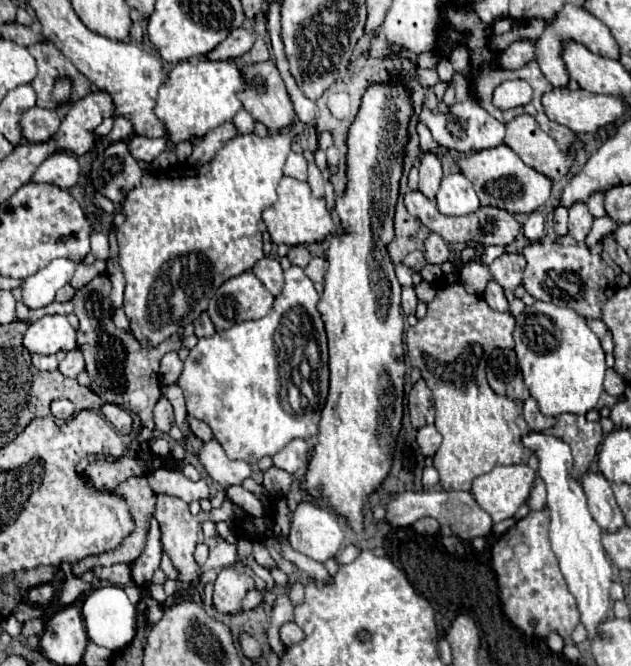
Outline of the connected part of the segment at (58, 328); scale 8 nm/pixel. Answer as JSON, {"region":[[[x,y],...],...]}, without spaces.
{"region":[[[44,316],[28,324],[22,346],[30,354],[56,354],[76,348],[76,330],[66,316]]]}

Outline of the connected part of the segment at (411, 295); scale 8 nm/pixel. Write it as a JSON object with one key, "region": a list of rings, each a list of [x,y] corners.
{"region":[[[414,286],[402,288],[402,310],[404,310],[406,316],[416,312],[416,304],[418,304],[418,298],[416,298],[416,292],[414,292]]]}

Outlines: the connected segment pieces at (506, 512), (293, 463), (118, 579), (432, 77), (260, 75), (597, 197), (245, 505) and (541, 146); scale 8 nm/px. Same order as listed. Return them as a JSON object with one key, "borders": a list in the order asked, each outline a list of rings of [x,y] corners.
{"borders":[[[[496,466],[488,474],[482,474],[472,484],[472,496],[486,510],[494,524],[512,518],[516,510],[526,504],[534,488],[536,472],[526,466]]],[[[292,440],[290,444],[286,444],[280,452],[276,452],[272,456],[274,466],[286,470],[288,474],[294,474],[298,468],[304,466],[308,454],[308,442],[306,440]]],[[[114,564],[114,566],[108,566],[108,568],[94,568],[94,574],[98,580],[104,580],[108,584],[114,584],[114,586],[120,586],[120,588],[126,588],[126,586],[136,586],[134,580],[132,580],[132,574],[130,574],[130,566],[128,564]]],[[[416,68],[416,76],[420,78],[420,84],[422,84],[424,88],[432,88],[432,86],[436,86],[436,84],[440,82],[440,78],[438,78],[438,74],[436,74],[434,68],[432,68],[432,70]]],[[[272,60],[244,64],[240,68],[240,74],[242,74],[242,80],[244,80],[244,90],[238,92],[238,98],[240,98],[240,102],[244,104],[244,108],[250,112],[250,116],[254,120],[264,122],[268,130],[280,130],[280,128],[290,126],[294,122],[296,112],[294,112],[292,100],[290,100],[290,96],[286,92],[284,80],[280,78],[280,72],[278,72],[278,68],[276,68],[276,64]]],[[[592,192],[586,204],[588,204],[588,210],[590,210],[592,216],[596,216],[596,218],[606,216],[604,214],[604,194],[602,192]]],[[[228,486],[226,488],[226,494],[230,500],[234,500],[236,506],[240,506],[242,510],[250,512],[252,516],[264,516],[264,510],[266,510],[266,502],[256,498],[254,494],[250,494],[248,490],[244,490],[242,486]]],[[[528,114],[516,116],[516,120],[506,124],[504,144],[510,146],[522,158],[524,164],[554,182],[566,176],[574,160],[574,156],[570,152],[564,154]]]]}

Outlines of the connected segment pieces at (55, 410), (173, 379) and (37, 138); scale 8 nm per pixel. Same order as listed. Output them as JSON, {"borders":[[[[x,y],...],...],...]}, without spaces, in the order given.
{"borders":[[[[54,400],[52,402],[52,414],[56,416],[56,418],[68,418],[68,416],[72,416],[76,412],[76,406],[74,406],[74,402],[70,402],[70,400]]],[[[168,352],[162,358],[162,362],[160,362],[160,378],[162,378],[162,384],[164,386],[176,384],[182,368],[184,368],[184,362],[178,358],[178,354],[176,352]]],[[[34,106],[20,116],[18,126],[22,130],[22,138],[34,144],[34,142],[48,142],[58,132],[60,122],[62,120],[56,110]]]]}

